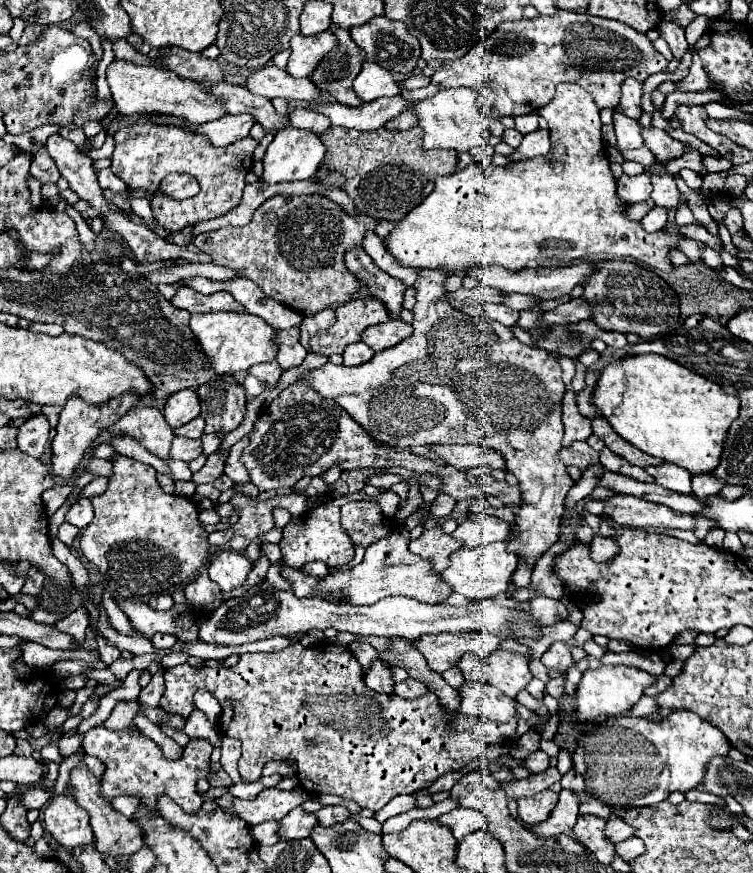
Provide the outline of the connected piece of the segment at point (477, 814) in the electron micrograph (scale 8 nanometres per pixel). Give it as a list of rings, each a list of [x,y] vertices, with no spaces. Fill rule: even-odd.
[[[457,807],[457,809],[441,815],[441,817],[439,817],[439,823],[447,825],[447,827],[451,829],[453,837],[455,837],[457,841],[461,841],[465,835],[483,829],[483,827],[485,827],[485,817],[483,817],[481,811]]]

